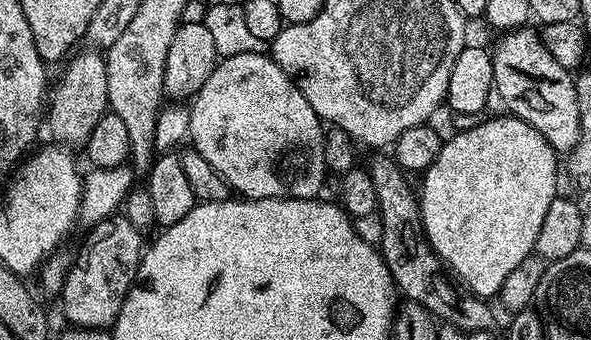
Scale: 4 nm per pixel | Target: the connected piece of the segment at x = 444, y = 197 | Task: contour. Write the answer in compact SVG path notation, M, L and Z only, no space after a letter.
M514 115L506 116L507 117L488 116L477 127L452 132L452 137L450 138L448 136L446 140L444 140L437 159L433 159L431 166L423 170L421 174L423 186L418 186L417 189L419 210L421 211L421 219L423 220L423 233L427 237L427 242L431 244L431 249L435 252L436 258L438 258L442 264L444 261L444 263L452 269L450 272L454 274L470 292L484 299L494 298L496 294L498 294L499 288L505 283L506 277L512 273L526 257L532 256L535 244L537 243L537 231L541 231L541 223L545 221L545 211L549 211L549 203L553 203L553 199L557 196L558 189L555 188L559 185L559 173L561 177L560 158L557 156L554 147L545 139L545 135L541 135L541 131L537 131L529 123L521 120L520 117Z

